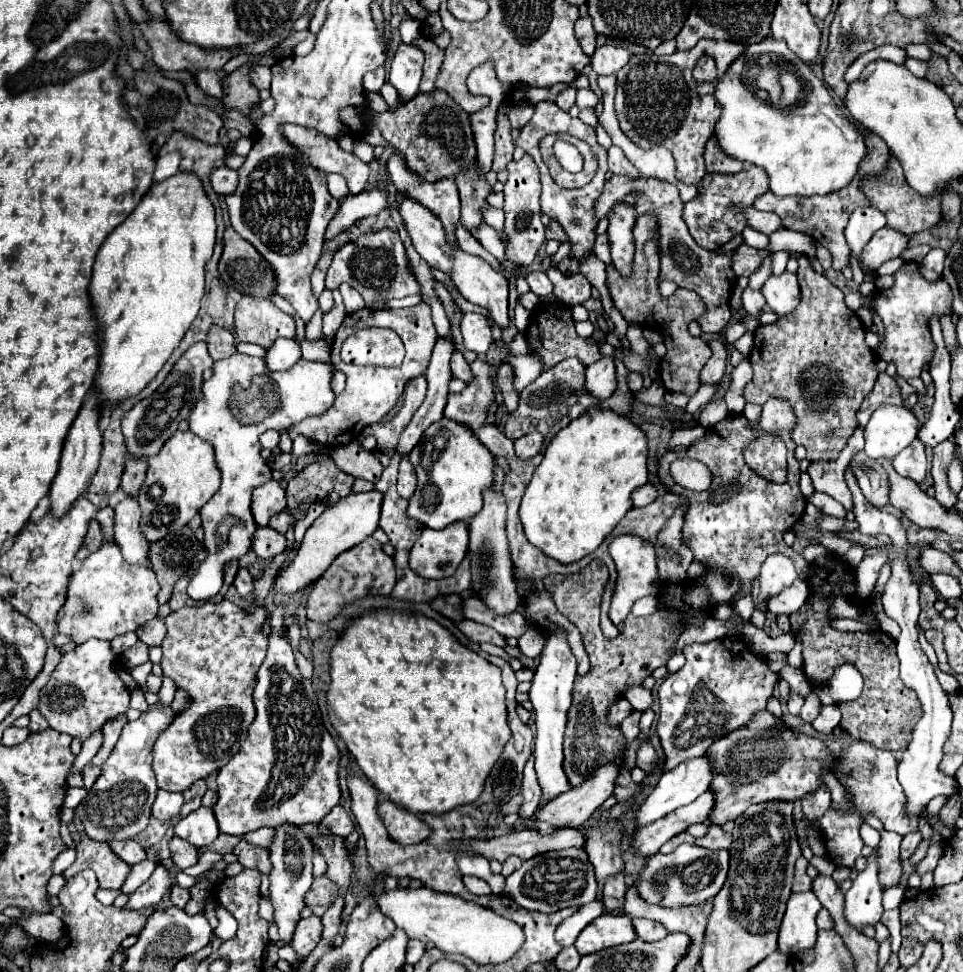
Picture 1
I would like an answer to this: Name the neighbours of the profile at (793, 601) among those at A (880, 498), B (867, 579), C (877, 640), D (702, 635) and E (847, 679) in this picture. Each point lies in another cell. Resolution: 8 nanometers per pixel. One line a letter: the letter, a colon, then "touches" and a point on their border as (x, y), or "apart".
A: apart
B: apart
C: touches (806, 599)
D: apart
E: apart

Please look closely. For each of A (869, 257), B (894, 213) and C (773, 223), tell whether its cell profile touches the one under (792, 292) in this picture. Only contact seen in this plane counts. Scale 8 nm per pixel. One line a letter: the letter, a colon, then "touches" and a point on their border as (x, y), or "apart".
A: apart
B: apart
C: apart

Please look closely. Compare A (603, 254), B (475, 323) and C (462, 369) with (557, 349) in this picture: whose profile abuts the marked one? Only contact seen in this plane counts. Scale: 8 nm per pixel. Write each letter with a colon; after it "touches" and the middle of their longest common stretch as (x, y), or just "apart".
A: apart
B: apart
C: apart

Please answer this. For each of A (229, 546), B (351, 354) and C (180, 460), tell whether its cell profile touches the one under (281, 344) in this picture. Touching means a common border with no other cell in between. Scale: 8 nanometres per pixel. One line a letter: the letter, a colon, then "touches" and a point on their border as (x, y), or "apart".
A: touches (280, 370)
B: apart
C: apart

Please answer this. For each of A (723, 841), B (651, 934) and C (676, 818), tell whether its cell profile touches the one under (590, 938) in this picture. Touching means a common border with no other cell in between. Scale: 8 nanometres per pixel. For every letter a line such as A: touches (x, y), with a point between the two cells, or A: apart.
A: apart
B: touches (633, 928)
C: apart

